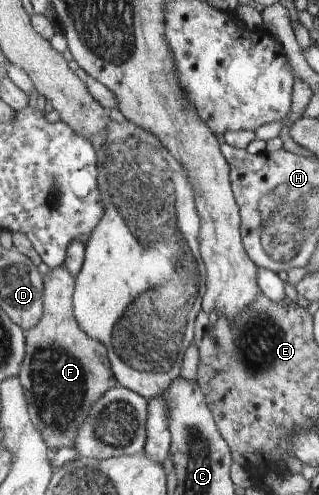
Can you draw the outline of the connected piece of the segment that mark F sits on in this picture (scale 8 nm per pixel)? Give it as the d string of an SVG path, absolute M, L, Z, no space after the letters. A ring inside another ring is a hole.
M64 265L45 275L44 317L35 327L25 332L25 355L29 355L29 359L25 359L25 367L18 377L23 381L29 399L30 417L48 448L53 451L69 448L69 445L73 447L77 429L85 421L83 417L87 417L93 401L99 399L109 387L119 384L116 375L111 373L112 367L107 359L108 349L100 340L87 337L87 332L80 327L79 321L75 321L76 317L73 317L73 283L76 283L73 277ZM43 363L49 365L43 369Z

